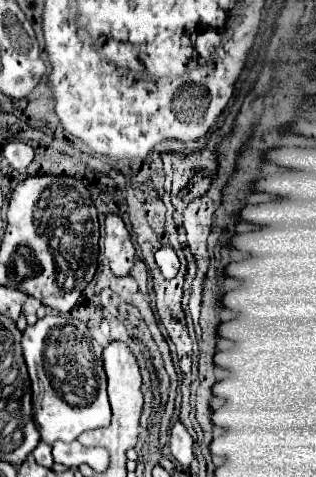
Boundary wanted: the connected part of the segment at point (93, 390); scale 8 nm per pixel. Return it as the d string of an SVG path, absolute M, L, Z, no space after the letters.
M45 315L35 325L27 325L21 347L33 387L33 417L43 443L69 443L83 431L111 423L107 379L101 367L101 345L89 337L85 325L67 315Z

